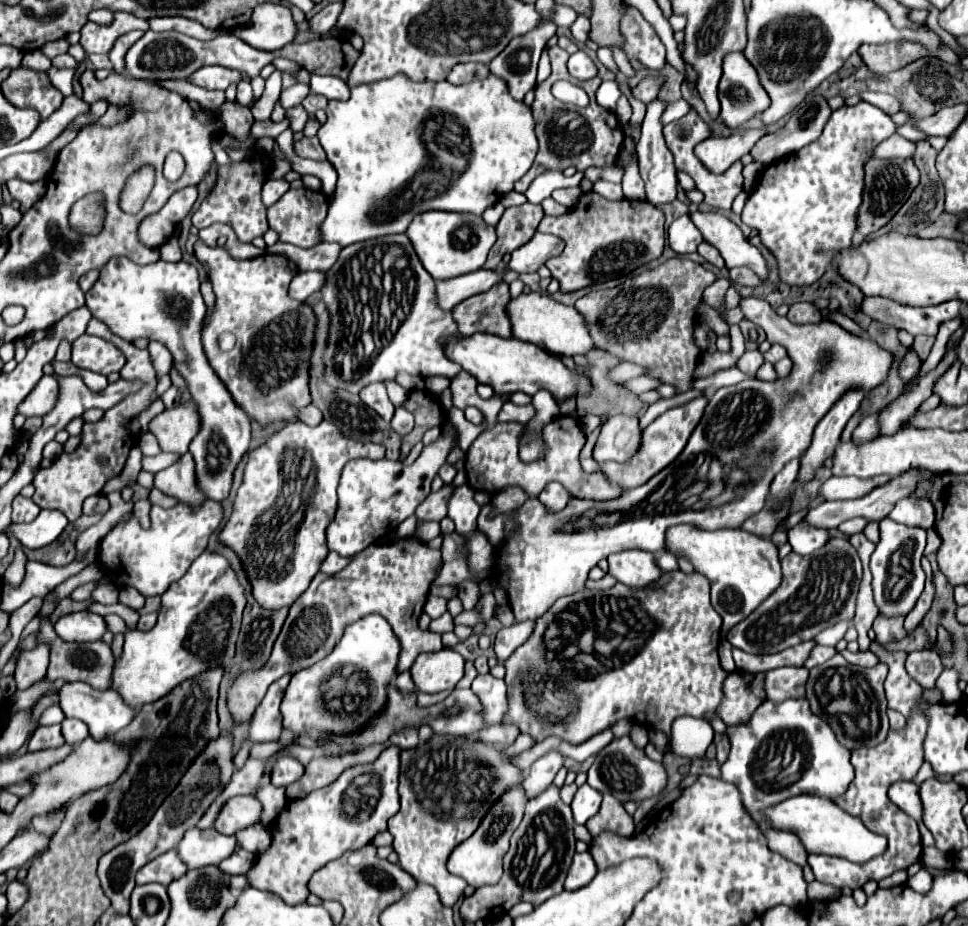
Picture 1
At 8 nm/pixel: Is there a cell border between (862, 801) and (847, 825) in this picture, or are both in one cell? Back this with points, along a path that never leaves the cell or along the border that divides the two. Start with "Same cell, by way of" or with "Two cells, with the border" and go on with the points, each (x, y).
Two cells, with the border (886, 839), (886, 836), (869, 830), (863, 824), (861, 818), (845, 812), (840, 806), (835, 804), (835, 801)

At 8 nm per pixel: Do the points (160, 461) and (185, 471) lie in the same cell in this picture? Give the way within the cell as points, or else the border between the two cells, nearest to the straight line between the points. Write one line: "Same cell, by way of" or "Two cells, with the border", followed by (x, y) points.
Two cells, with the border (154, 475), (157, 472), (167, 469), (168, 467), (176, 463), (180, 459), (180, 455)

